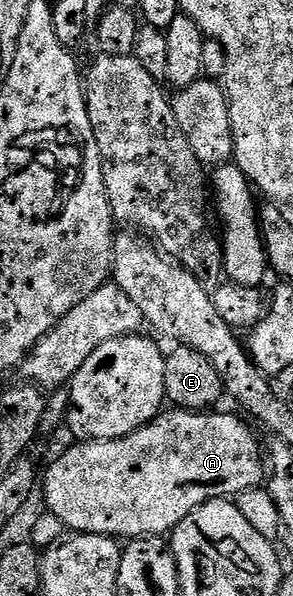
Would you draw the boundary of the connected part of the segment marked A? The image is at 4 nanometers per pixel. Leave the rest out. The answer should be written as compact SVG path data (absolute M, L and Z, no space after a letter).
M166 409L159 414L157 419L147 423L138 431L124 436L123 439L100 439L97 441L78 441L70 447L46 471L46 503L45 505L56 517L60 519L71 532L85 533L87 535L108 535L121 537L123 540L141 539L144 535L161 535L173 532L174 528L188 517L200 505L209 499L219 497L238 497L241 491L257 488L258 482L264 479L264 451L258 448L258 439L254 431L245 423L245 418L237 419L234 415L210 415L214 413L199 413L196 411L183 411L181 409Z

